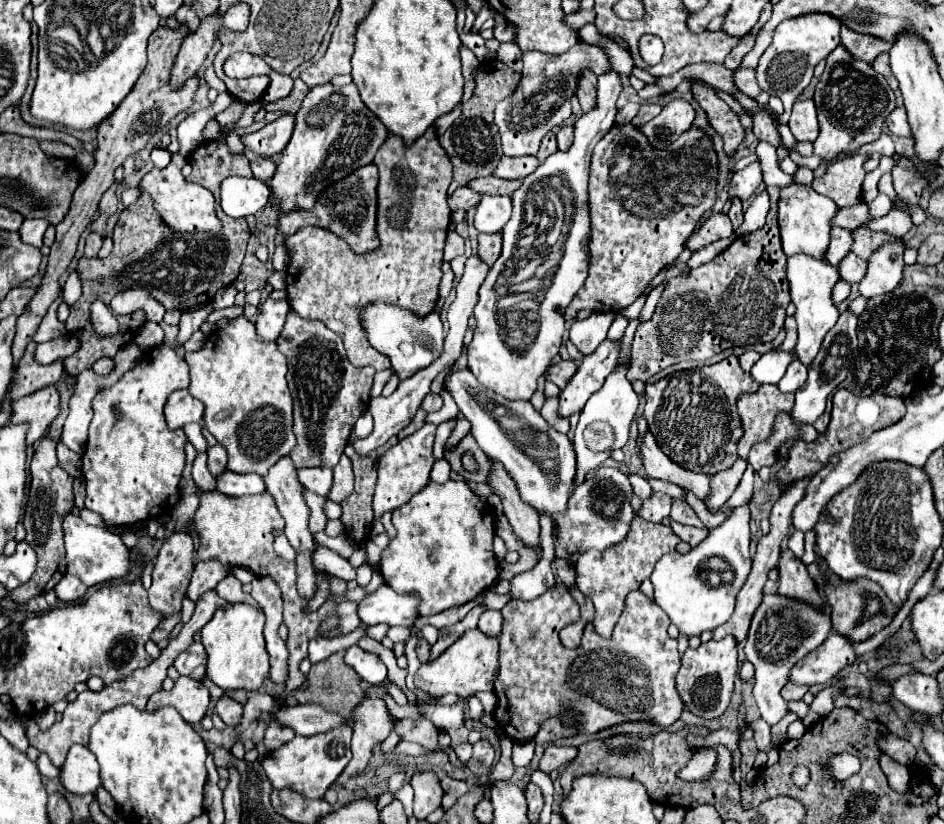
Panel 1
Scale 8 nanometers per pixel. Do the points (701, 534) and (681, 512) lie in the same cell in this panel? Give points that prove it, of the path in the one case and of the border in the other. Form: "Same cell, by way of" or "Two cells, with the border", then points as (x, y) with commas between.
Two cells, with the border (671, 519), (683, 525), (691, 525), (697, 528), (706, 528)

